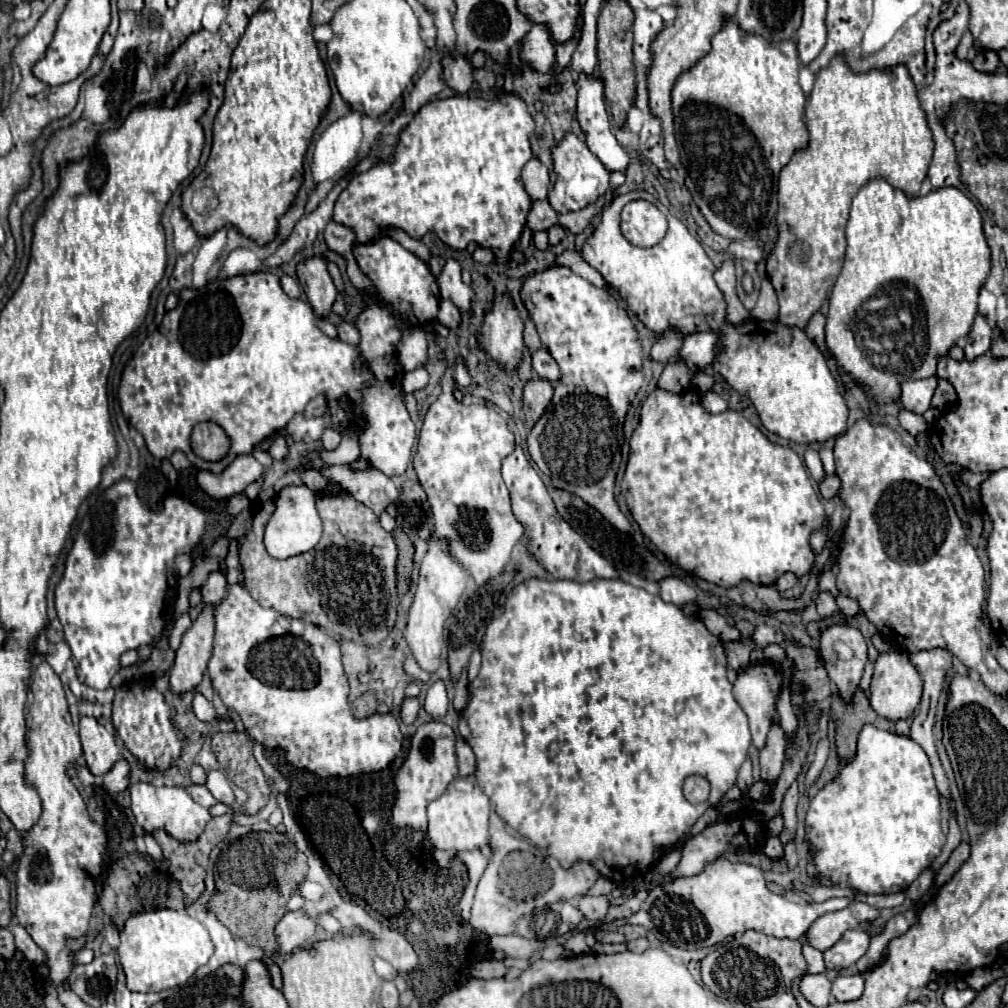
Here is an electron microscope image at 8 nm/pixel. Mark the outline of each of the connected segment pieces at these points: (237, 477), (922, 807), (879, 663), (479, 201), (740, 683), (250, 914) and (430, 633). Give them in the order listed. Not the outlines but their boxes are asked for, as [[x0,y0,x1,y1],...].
[[196,454,264,500],[806,724,946,894],[870,650,922,722],[334,94,536,264],[734,660,782,750],[210,832,308,952],[406,538,468,672]]

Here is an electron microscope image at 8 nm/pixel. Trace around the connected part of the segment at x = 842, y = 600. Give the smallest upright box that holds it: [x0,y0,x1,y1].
[836,596,858,616]

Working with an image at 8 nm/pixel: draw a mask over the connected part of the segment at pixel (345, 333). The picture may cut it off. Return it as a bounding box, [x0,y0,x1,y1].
[338,320,358,344]

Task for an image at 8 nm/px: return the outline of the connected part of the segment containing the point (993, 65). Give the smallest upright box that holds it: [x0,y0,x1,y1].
[972,52,998,74]

